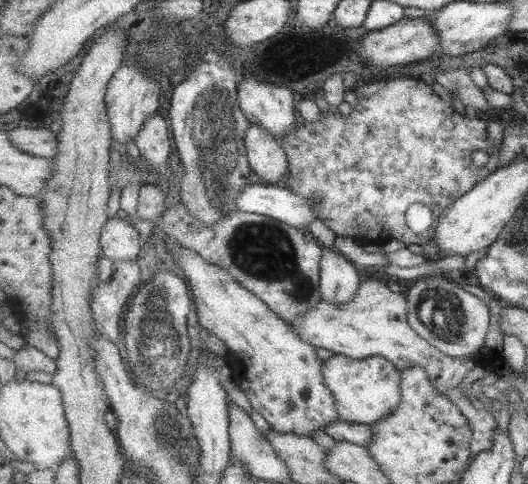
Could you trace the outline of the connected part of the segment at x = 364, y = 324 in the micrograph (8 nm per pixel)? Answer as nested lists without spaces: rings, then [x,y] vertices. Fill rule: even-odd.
[[[366,272],[360,282],[360,289],[353,302],[336,305],[322,299],[313,310],[299,314],[292,323],[294,331],[305,341],[317,348],[326,348],[335,355],[356,358],[383,357],[390,360],[399,370],[405,370],[413,365],[422,366],[430,374],[434,385],[447,395],[453,388],[458,389],[464,396],[467,389],[461,387],[463,378],[469,370],[482,365],[491,373],[495,368],[501,368],[505,361],[501,354],[484,348],[472,356],[453,358],[435,348],[424,339],[411,325],[408,318],[409,307],[405,290],[392,292],[389,286],[382,284],[375,277],[375,273]]]

